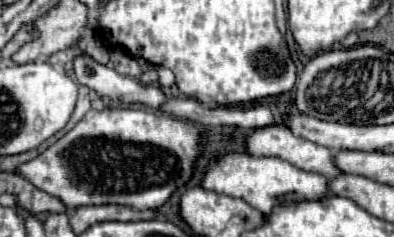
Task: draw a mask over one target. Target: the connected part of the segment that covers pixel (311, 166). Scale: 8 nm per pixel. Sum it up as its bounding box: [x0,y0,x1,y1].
[246,125,340,179]

